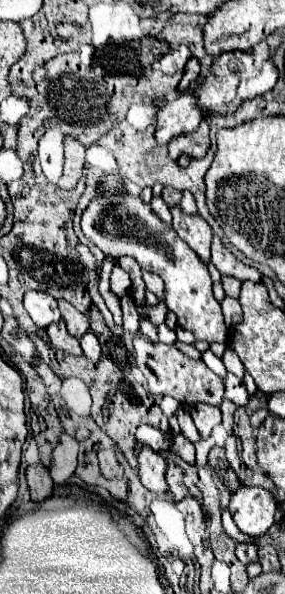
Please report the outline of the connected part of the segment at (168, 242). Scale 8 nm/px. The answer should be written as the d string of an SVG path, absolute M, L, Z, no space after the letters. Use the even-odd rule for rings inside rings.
M96 193L96 197L90 201L90 205L86 207L86 211L82 213L82 233L98 247L102 249L108 257L118 259L118 257L132 257L138 261L138 265L146 271L158 273L164 283L166 283L166 305L170 311L176 313L178 317L178 325L182 329L188 329L194 333L196 339L204 339L211 343L224 343L228 339L228 327L224 323L224 315L220 311L220 303L216 301L214 293L212 293L212 279L208 273L208 267L202 263L202 259L186 245L186 241L182 241L174 229L170 225L166 225L160 217L154 215L152 207L148 203L142 201L140 195L134 193L114 193L114 197L110 195L102 195Z

